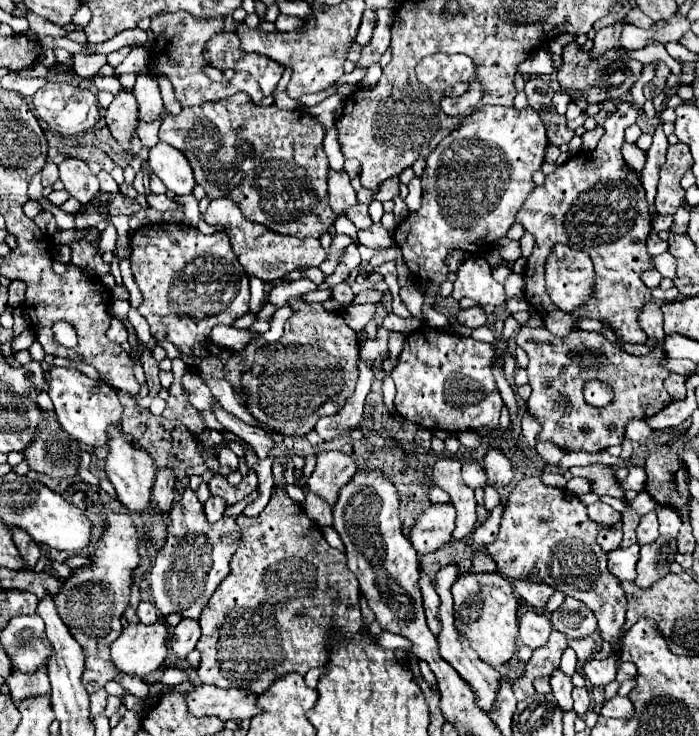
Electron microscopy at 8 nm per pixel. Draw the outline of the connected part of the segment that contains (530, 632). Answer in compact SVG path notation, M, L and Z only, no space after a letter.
M528 610L522 614L518 638L526 646L530 646L532 650L544 646L548 642L550 632L552 632L552 624L550 624L550 618L546 614L536 612L536 610Z

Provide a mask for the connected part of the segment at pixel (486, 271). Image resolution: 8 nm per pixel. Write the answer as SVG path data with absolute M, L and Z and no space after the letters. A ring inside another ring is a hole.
M484 256L466 258L456 272L452 298L460 300L466 296L478 304L492 304L492 306L504 304L506 300L504 286L496 282L490 272L492 268L488 266Z

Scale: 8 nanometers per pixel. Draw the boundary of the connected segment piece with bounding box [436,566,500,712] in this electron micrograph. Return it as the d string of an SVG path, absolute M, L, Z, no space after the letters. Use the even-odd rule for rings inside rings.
M446 566L436 574L436 590L440 596L440 620L442 620L442 634L438 638L438 648L440 648L440 656L452 664L452 668L476 690L476 704L488 712L494 706L494 698L496 698L496 690L498 690L498 680L500 674L486 662L482 662L472 648L468 648L468 642L464 640L464 636L460 636L460 630L454 626L454 610L452 610L452 594L450 594L450 586L454 584L454 580L460 576L456 566Z

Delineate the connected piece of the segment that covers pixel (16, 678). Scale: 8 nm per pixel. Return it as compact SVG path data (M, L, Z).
M14 668L12 676L6 680L8 688L10 688L10 696L14 700L26 700L32 696L48 696L50 688L48 688L48 674L44 672L44 668L40 668L40 672L28 676L22 674Z

